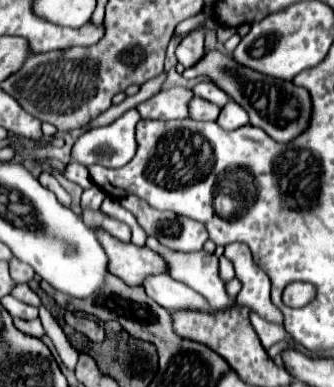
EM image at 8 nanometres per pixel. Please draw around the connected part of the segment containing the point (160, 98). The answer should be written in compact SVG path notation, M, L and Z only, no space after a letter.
M175 86L171 90L161 90L147 102L139 104L137 110L141 118L153 118L153 120L183 120L189 118L189 98L193 98L193 92L183 86Z

